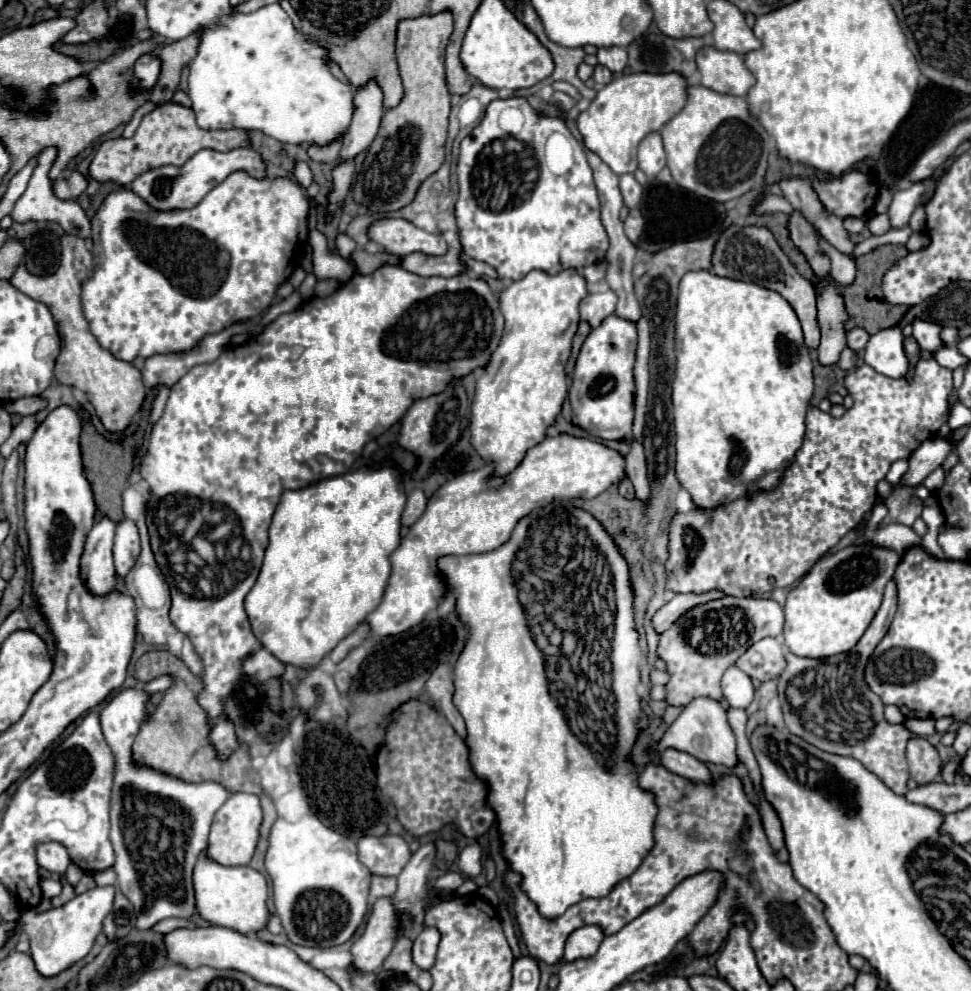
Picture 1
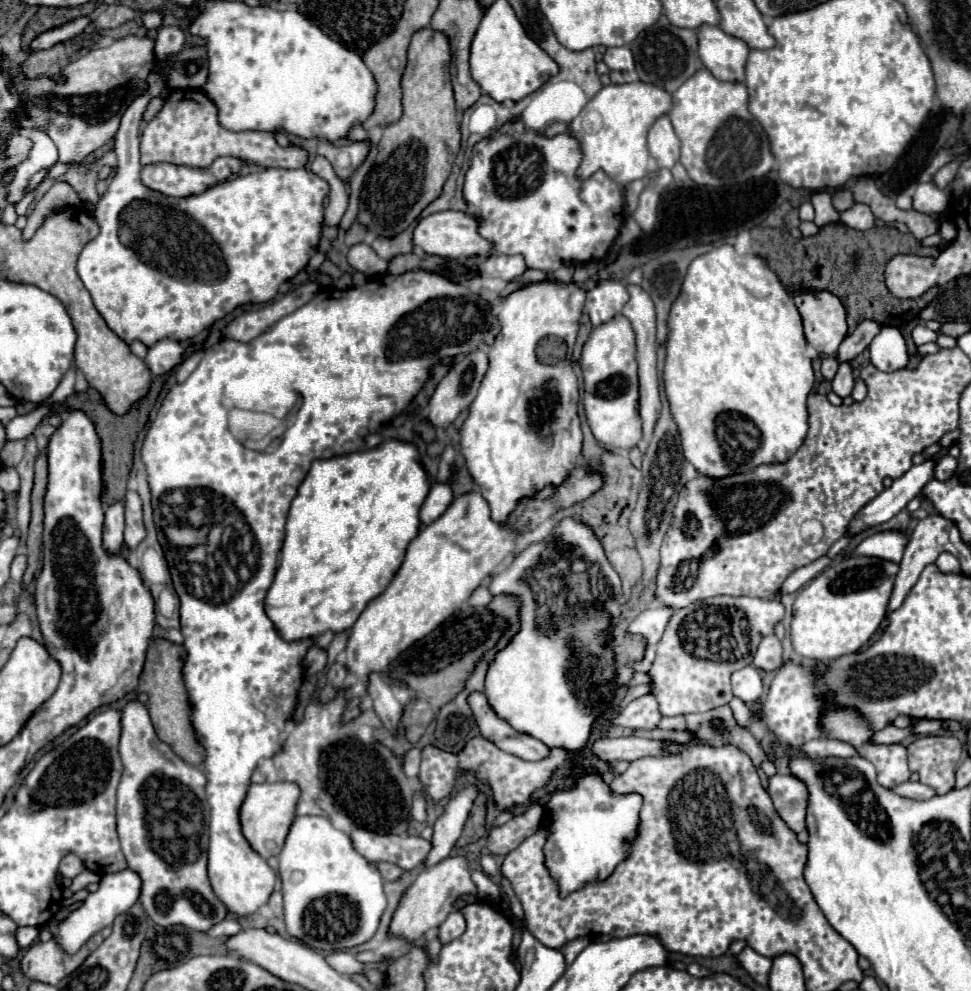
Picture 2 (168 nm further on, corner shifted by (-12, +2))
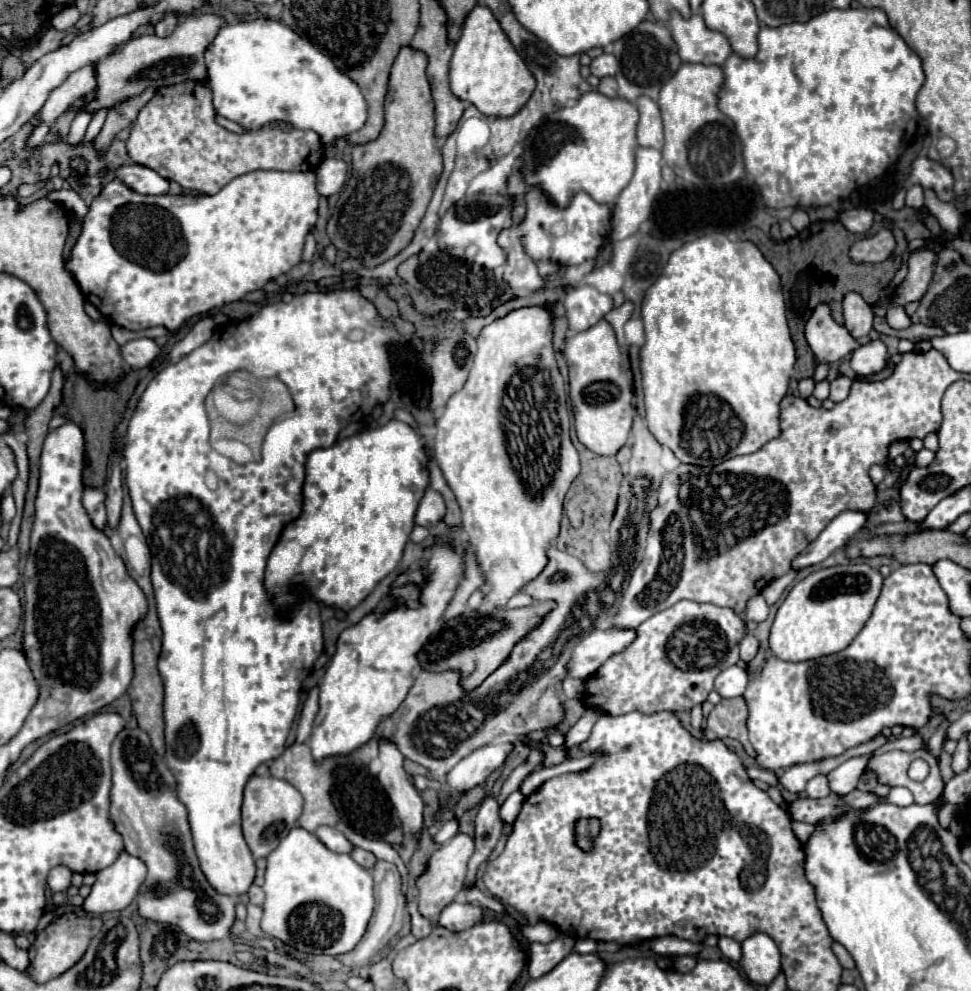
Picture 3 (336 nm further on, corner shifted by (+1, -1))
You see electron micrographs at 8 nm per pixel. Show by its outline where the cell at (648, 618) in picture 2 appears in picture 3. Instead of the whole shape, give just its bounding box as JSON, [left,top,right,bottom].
[569,627,635,679]

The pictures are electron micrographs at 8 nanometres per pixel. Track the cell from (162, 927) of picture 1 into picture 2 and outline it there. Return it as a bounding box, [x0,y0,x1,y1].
[208,918,242,936]

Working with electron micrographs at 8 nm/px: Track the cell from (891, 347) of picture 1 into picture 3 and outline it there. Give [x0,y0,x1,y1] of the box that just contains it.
[851,339,887,377]

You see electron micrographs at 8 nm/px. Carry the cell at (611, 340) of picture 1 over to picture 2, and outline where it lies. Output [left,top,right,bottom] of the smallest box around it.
[580,314,642,448]

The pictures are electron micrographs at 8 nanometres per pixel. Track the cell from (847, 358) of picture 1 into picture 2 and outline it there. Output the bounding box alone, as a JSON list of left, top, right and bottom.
[832,362,854,398]

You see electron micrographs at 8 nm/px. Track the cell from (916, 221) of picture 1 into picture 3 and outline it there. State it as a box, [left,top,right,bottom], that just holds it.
[895,249,933,305]

